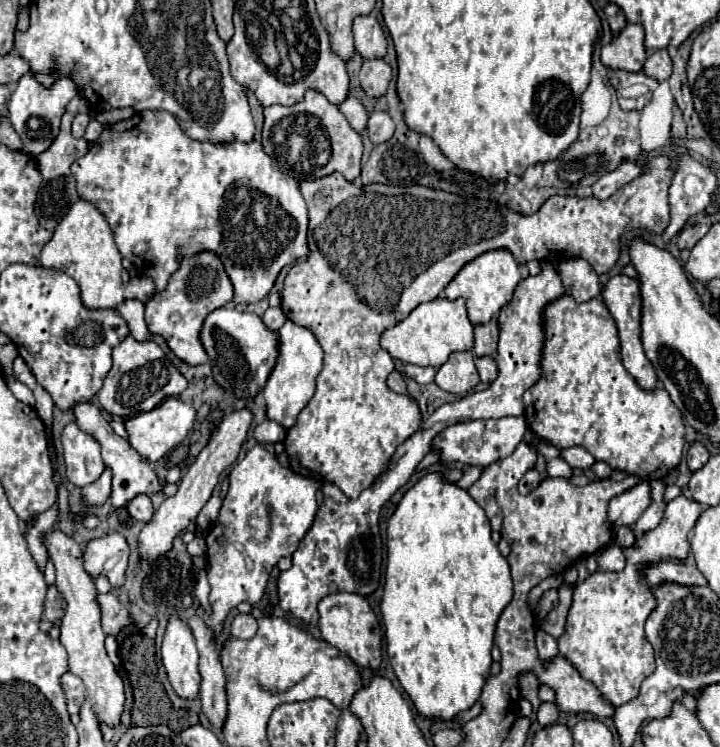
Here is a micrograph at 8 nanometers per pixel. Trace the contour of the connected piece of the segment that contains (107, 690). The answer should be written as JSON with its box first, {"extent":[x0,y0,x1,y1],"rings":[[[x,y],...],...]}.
{"extent":[43,528,125,728],"rings":[[[59,528],[45,532],[43,544],[45,544],[45,548],[47,548],[47,552],[55,564],[55,570],[57,570],[57,582],[55,584],[57,584],[59,592],[63,594],[63,598],[67,600],[65,616],[61,620],[61,644],[65,646],[67,656],[69,656],[69,670],[85,682],[87,700],[91,702],[97,720],[111,726],[111,728],[119,726],[121,714],[125,710],[123,678],[119,676],[115,664],[109,660],[105,644],[103,644],[105,634],[101,628],[99,604],[95,600],[97,590],[95,590],[93,580],[87,576],[87,572],[83,568],[83,560],[79,560],[81,548],[71,536],[61,532]]]}

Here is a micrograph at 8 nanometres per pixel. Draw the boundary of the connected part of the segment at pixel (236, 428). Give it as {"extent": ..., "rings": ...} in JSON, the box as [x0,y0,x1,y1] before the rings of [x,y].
{"extent":[139,410,253,560],"rings":[[[237,410],[237,412],[233,412],[233,414],[229,414],[227,418],[221,420],[221,424],[215,428],[215,434],[209,438],[205,448],[199,452],[199,456],[191,464],[189,472],[181,478],[179,492],[175,496],[167,498],[161,504],[161,508],[155,512],[151,522],[147,522],[147,526],[141,530],[139,552],[141,552],[143,560],[153,560],[155,556],[159,556],[159,552],[167,552],[167,548],[171,548],[171,544],[173,544],[173,538],[177,534],[181,534],[183,530],[187,530],[191,520],[197,518],[199,510],[211,498],[211,492],[213,492],[215,484],[219,482],[219,476],[223,474],[223,470],[237,460],[241,444],[243,444],[245,436],[249,432],[249,426],[251,426],[251,418],[253,416],[251,416],[249,410]]]}

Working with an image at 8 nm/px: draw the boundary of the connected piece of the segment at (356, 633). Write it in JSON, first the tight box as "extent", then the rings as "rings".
{"extent":[319,592,381,670],"rings":[[[339,592],[329,594],[319,602],[319,630],[323,640],[335,646],[339,652],[347,654],[357,666],[379,670],[381,666],[381,626],[369,606],[369,602],[359,594]]]}

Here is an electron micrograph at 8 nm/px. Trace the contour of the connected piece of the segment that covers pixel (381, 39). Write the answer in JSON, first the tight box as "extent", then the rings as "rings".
{"extent":[353,16,387,58],"rings":[[[359,16],[353,20],[355,48],[363,58],[383,58],[387,54],[387,38],[375,16]]]}

